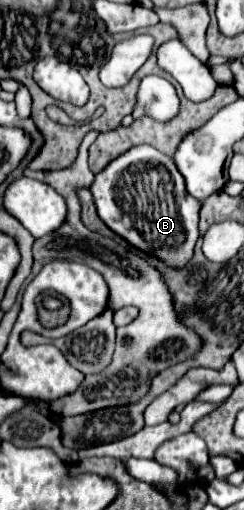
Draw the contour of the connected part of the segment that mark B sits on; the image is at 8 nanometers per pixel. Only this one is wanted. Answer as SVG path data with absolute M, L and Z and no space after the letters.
M147 144L135 146L97 172L89 190L99 218L133 248L155 256L175 270L185 268L193 258L193 248L199 238L197 222L201 202L193 200L185 190L185 180L173 158Z

